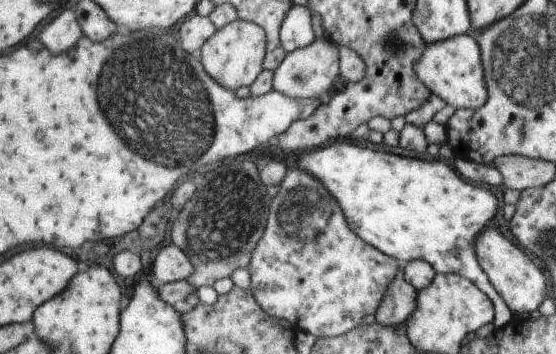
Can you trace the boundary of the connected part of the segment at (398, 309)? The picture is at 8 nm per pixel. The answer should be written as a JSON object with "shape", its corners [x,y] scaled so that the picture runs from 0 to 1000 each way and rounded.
{"shape":[[[723,763],[705,791],[683,870],[674,881],[678,910],[691,921],[723,921],[748,876],[750,819],[723,780]]]}

